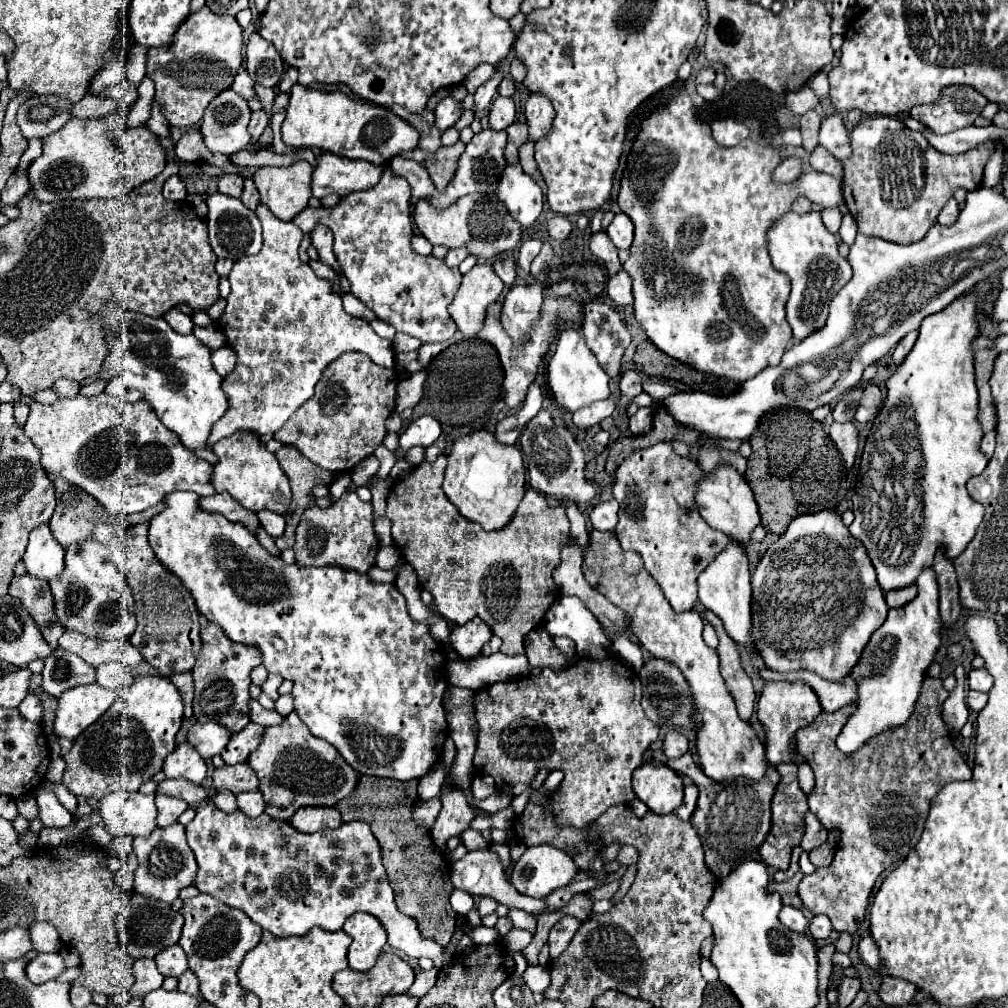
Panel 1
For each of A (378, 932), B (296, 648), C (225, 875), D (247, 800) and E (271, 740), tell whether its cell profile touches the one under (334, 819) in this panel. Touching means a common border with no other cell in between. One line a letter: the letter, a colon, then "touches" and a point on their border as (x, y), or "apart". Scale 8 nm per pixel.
A: apart
B: apart
C: touches (316, 830)
D: apart
E: touches (311, 806)

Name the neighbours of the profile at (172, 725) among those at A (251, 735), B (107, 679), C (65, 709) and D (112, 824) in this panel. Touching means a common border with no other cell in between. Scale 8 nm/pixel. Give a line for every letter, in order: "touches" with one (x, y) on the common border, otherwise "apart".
A: apart
B: touches (128, 684)
C: touches (99, 717)
D: touches (118, 790)

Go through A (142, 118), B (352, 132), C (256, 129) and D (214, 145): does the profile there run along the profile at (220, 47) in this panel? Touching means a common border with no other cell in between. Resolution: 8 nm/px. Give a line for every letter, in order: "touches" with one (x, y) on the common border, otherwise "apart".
A: touches (153, 84)
B: apart
C: apart
D: touches (212, 100)

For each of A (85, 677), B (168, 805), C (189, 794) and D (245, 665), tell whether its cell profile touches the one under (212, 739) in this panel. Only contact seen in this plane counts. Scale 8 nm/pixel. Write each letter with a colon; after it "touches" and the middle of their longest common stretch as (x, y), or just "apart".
A: apart
B: apart
C: apart
D: touches (217, 722)

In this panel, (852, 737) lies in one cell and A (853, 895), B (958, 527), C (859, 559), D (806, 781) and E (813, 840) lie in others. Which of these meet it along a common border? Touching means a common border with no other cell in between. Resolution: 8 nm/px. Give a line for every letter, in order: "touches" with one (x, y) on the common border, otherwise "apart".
A: touches (874, 734)
B: touches (919, 572)
C: touches (868, 641)
D: apart
E: apart

